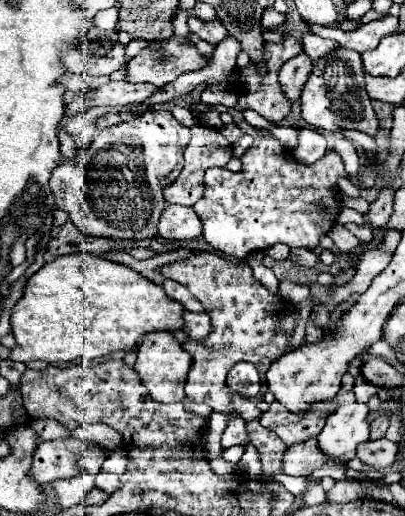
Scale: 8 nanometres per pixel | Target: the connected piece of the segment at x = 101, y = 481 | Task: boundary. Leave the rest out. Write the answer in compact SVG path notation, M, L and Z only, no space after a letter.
M108 472L96 474L96 488L112 494L118 486L120 486L120 476L118 474L108 474Z

